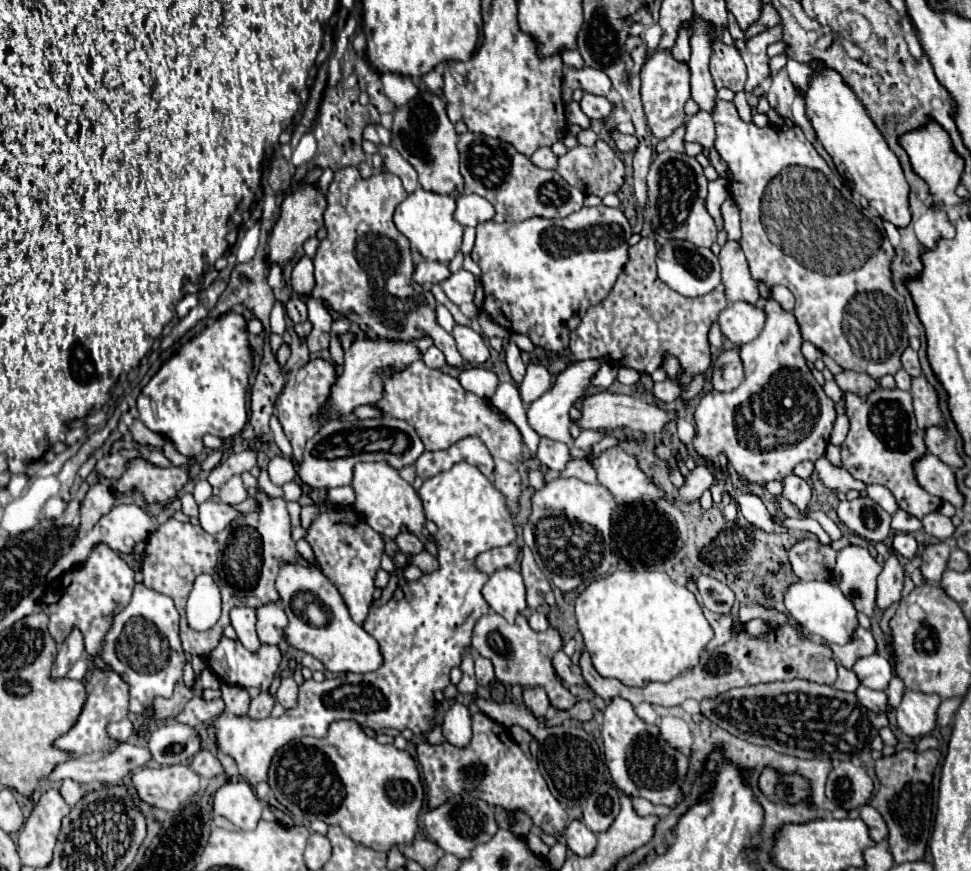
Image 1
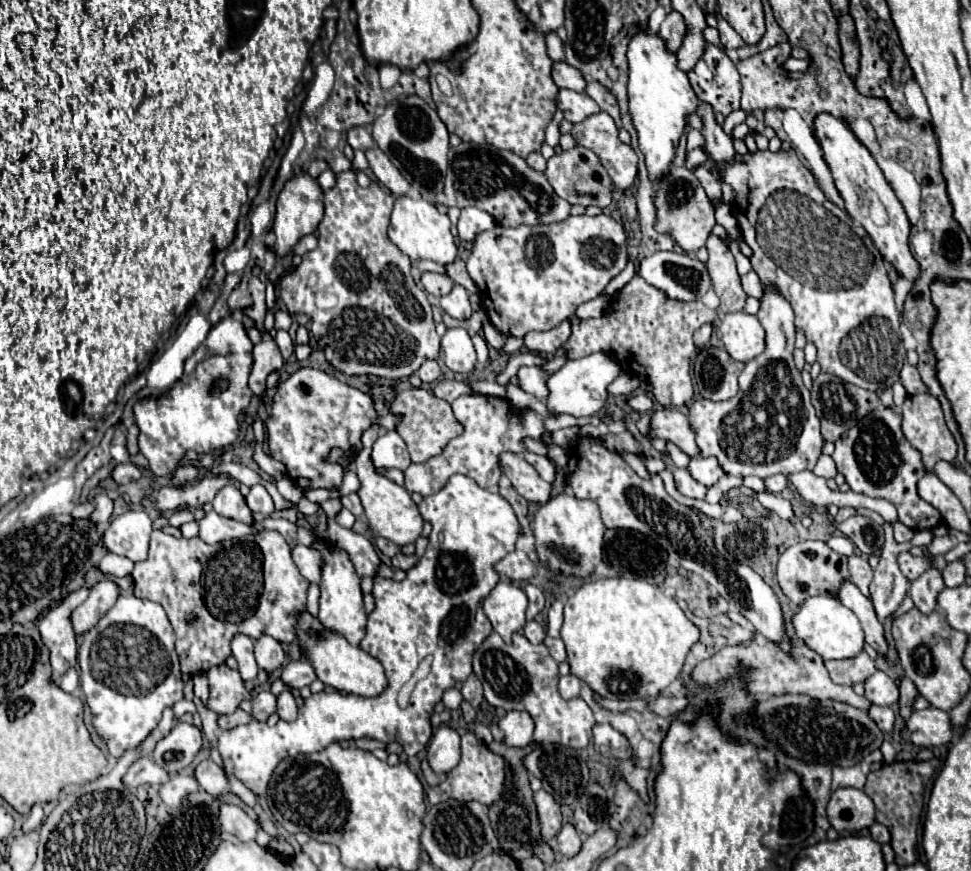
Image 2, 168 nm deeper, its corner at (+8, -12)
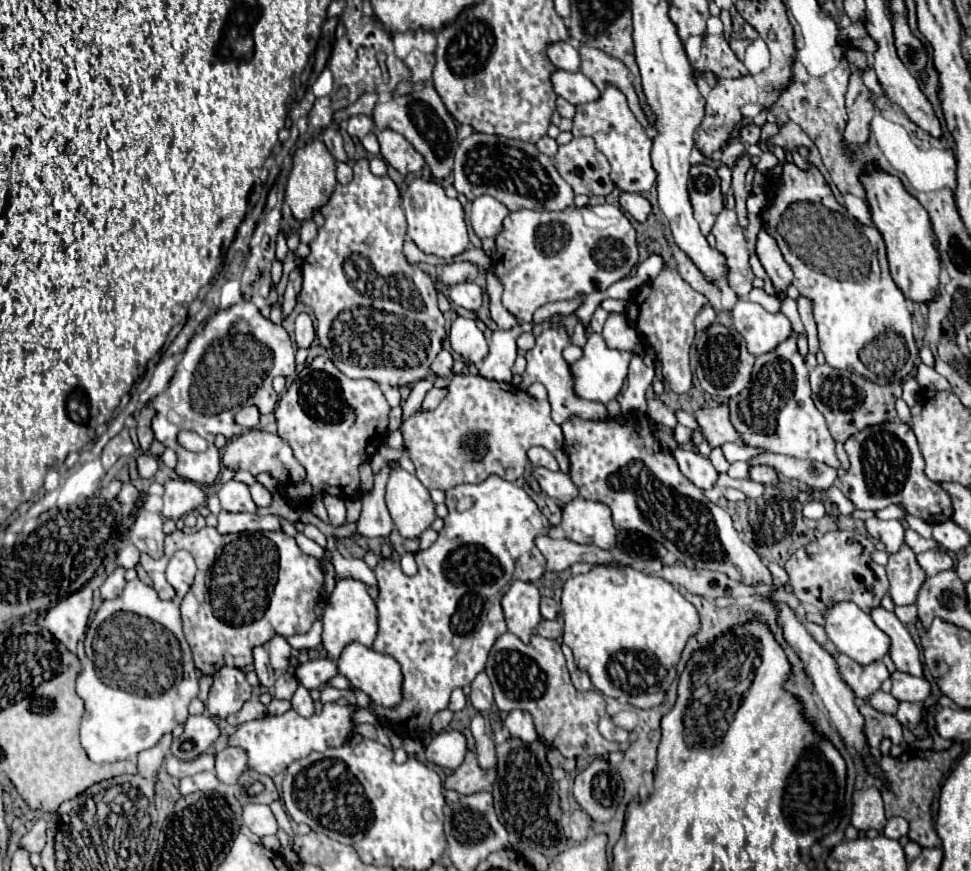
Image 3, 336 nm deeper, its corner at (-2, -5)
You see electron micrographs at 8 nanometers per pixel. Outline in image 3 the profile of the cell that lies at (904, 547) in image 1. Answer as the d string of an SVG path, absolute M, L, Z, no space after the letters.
M925 551L925 553L919 553L917 561L919 561L919 565L925 569L925 573L929 577L937 575L941 571L953 569L953 559L945 551Z

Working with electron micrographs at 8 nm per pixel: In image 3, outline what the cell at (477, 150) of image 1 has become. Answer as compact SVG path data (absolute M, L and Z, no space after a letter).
M473 133L463 139L455 153L455 189L469 201L479 195L491 195L501 201L509 211L519 209L545 209L563 211L573 205L573 189L557 173L549 155L539 153L533 143L515 141L499 135Z

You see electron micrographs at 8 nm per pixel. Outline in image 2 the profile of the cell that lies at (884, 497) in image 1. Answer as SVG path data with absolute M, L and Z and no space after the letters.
M885 522L883 530L885 530L885 546L881 548L881 560L879 566L875 568L875 576L871 582L871 600L879 620L891 616L907 594L909 580L901 574L897 566L897 554L914 546L926 547L934 537L930 530L923 530L915 532L910 542L897 544L893 540L893 524Z

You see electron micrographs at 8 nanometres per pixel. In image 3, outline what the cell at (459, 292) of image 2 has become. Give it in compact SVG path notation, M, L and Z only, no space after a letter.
M459 283L459 285L451 287L449 299L457 307L463 307L463 309L469 309L469 311L477 311L481 307L483 293L481 293L481 287L477 283Z

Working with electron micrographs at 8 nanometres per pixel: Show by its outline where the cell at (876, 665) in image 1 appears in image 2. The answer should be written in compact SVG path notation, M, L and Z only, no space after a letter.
M881 670L865 680L865 698L877 706L893 706L899 700L897 684Z

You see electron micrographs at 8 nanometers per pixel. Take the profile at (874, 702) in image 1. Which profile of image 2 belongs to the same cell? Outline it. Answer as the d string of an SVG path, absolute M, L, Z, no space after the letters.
M869 706L867 714L875 720L875 724L883 730L883 732L891 732L893 724L895 724L895 710L893 708L883 708L883 706Z

